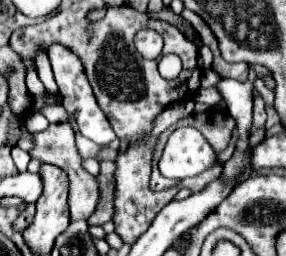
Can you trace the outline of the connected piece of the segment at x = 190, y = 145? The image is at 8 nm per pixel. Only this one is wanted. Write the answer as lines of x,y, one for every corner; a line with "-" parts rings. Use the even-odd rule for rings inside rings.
186,126
170,134
158,168
166,178
188,178
214,165
218,160
214,154
206,138
196,128

